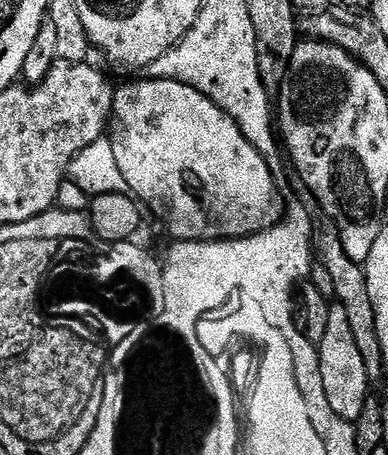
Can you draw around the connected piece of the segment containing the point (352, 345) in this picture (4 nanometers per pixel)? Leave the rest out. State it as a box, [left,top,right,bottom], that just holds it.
[318,303,370,421]

